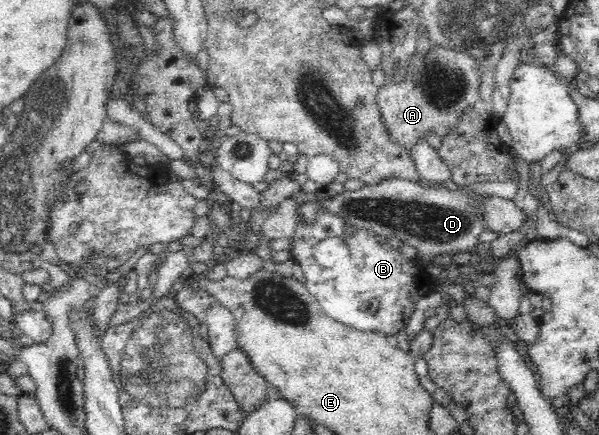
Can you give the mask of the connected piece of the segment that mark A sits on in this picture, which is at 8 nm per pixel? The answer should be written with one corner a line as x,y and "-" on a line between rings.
432,45
425,56
413,53
406,64
397,62
394,73
378,91
377,105
389,133
407,149
433,131
439,137
455,132
459,117
480,100
481,70
473,56

